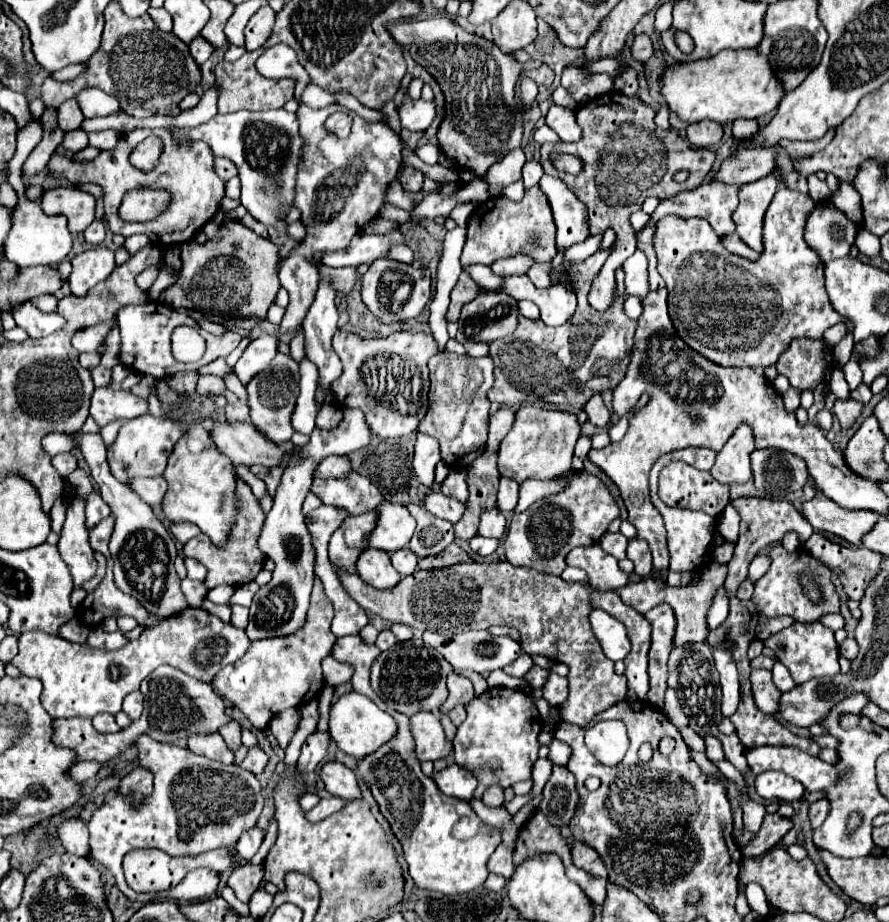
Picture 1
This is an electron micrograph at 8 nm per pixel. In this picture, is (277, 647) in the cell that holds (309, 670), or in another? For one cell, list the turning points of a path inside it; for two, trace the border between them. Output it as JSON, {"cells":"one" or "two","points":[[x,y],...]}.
{"cells":"one","points":[[277,659]]}

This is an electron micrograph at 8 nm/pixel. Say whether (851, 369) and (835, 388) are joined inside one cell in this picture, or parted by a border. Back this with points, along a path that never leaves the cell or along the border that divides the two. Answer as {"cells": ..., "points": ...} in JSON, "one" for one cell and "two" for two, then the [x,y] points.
{"cells":"two","points":[[842,370],[844,373],[845,380],[847,381],[849,389],[851,391]]}

